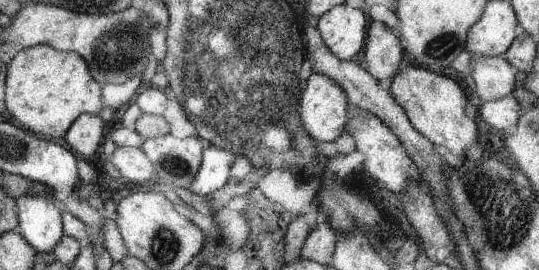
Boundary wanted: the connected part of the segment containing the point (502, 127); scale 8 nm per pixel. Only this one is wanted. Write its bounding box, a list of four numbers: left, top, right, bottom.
[479,97,521,133]

